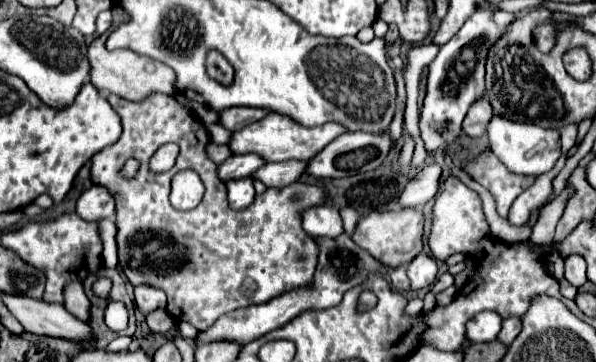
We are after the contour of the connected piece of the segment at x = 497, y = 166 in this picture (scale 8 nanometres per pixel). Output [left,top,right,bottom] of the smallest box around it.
[466,151,534,217]

